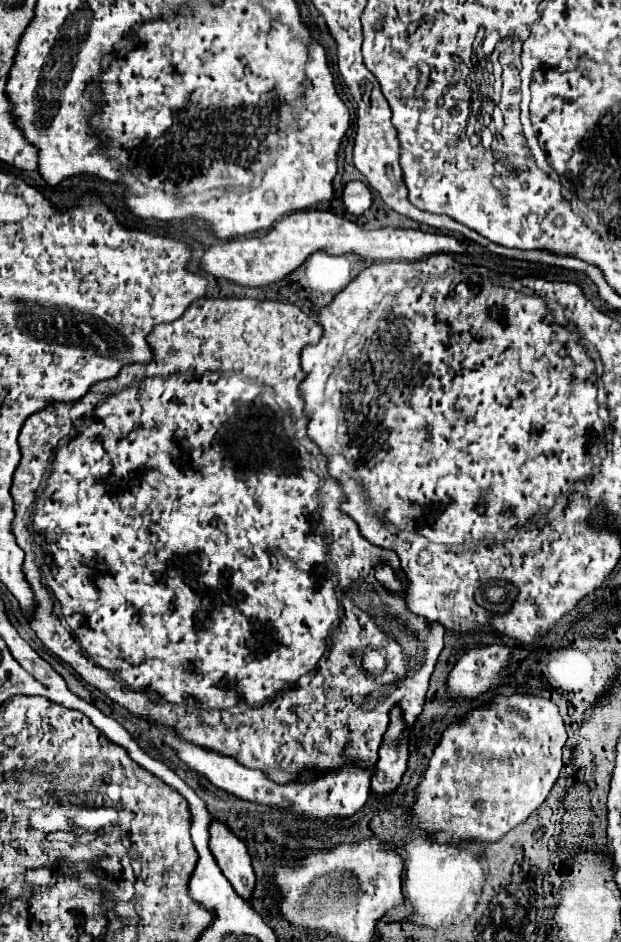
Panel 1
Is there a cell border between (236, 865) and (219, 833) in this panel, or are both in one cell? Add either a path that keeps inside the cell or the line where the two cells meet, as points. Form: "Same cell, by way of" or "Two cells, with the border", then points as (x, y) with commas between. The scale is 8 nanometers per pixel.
Same cell, by way of (236, 864)

